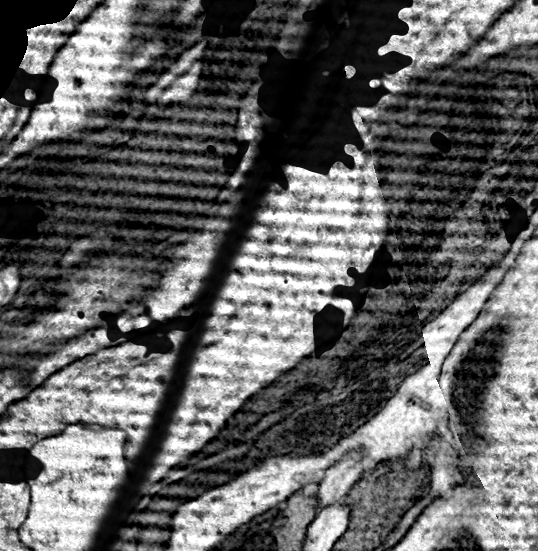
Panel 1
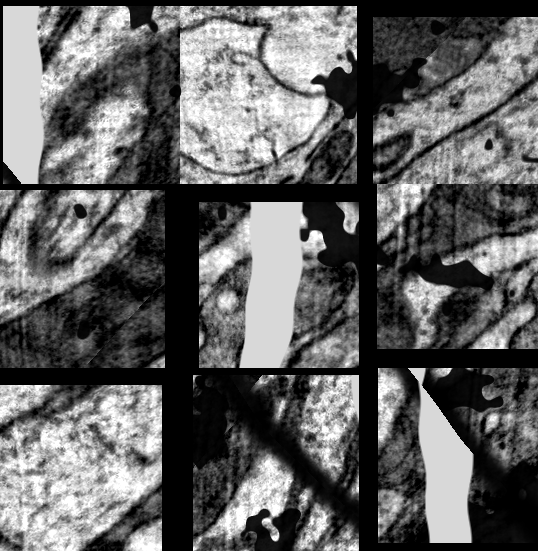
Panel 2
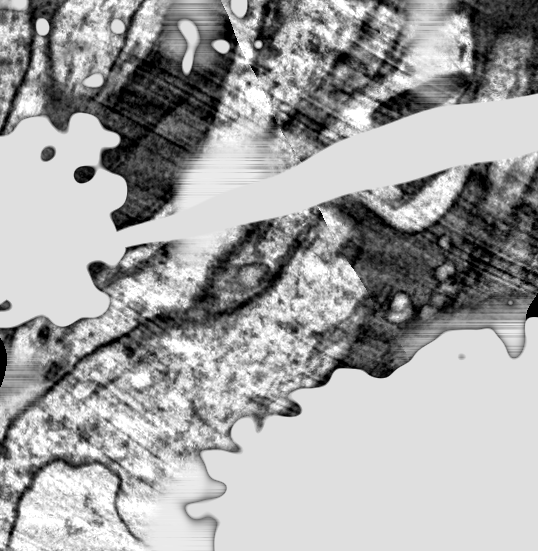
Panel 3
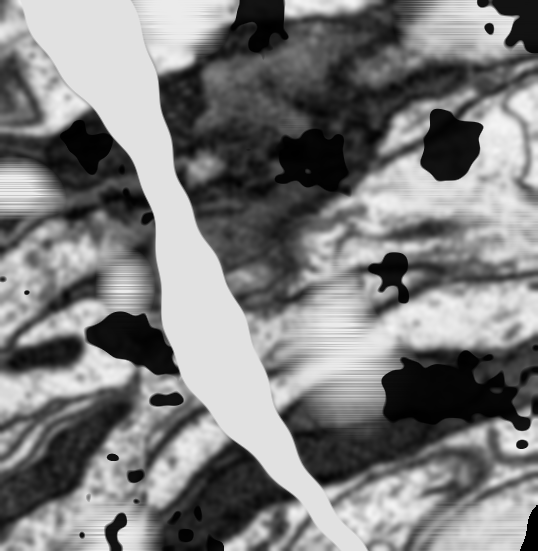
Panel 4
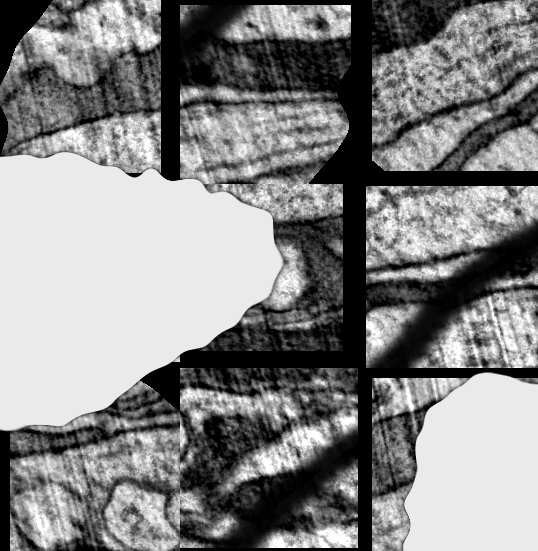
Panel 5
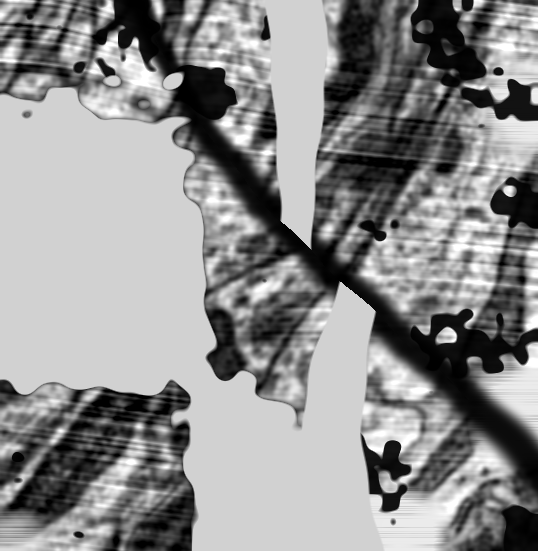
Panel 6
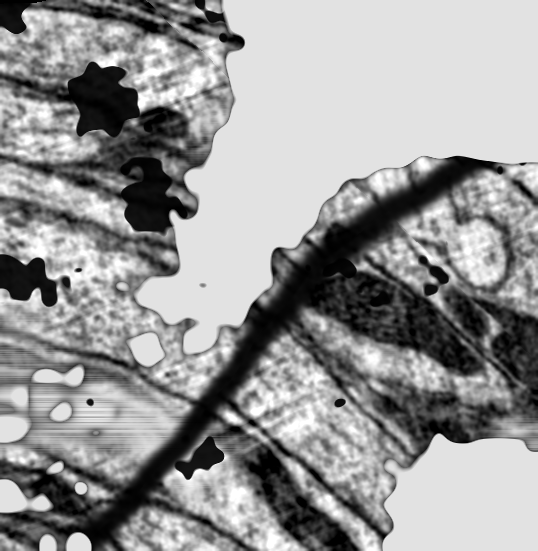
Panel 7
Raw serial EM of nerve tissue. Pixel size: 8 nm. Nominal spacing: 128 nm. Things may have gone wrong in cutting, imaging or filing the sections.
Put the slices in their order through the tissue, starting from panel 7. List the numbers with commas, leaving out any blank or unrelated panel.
7, 6, 5, 4, 3, 2, 1

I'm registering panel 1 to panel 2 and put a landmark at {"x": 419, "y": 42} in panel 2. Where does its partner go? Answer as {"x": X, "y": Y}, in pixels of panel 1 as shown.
{"x": 88, "y": 230}

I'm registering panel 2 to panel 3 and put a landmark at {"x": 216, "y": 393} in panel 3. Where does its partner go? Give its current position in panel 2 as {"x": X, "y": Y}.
{"x": 23, "y": 508}

